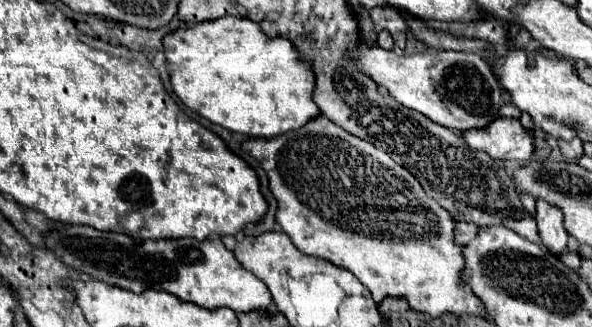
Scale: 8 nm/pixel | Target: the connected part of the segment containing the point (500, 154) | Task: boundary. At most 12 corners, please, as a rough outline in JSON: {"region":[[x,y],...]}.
{"region":[[499,117],[463,133],[493,159],[525,161],[533,135],[517,119]]}

